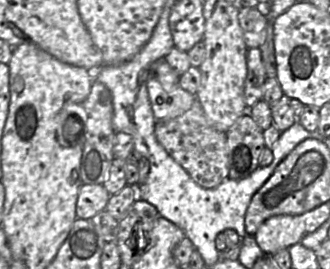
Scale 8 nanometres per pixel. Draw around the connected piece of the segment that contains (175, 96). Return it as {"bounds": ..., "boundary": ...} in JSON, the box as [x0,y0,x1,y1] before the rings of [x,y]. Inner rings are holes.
{"bounds":[147,78,195,121],"boundary":[[[154,78],[147,81],[147,91],[156,121],[176,118],[188,111],[195,102],[195,95],[185,91],[180,86],[166,91]]]}

